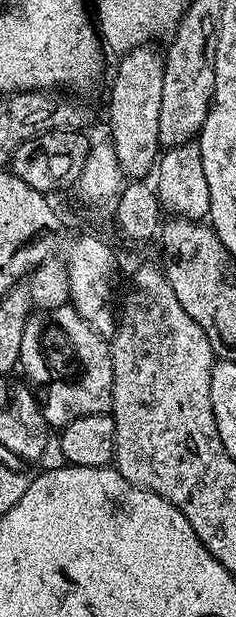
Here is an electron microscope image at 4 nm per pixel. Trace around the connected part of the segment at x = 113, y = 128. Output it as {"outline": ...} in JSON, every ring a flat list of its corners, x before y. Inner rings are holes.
{"outline":[[152,45,137,46,126,54,120,55,121,63,113,74,113,87,109,90,109,134,115,156,119,160,122,175,129,180,141,180,145,173,152,171,157,165,159,151,162,149,159,140,159,104,163,100,163,68,165,59,162,51,152,50]]}

